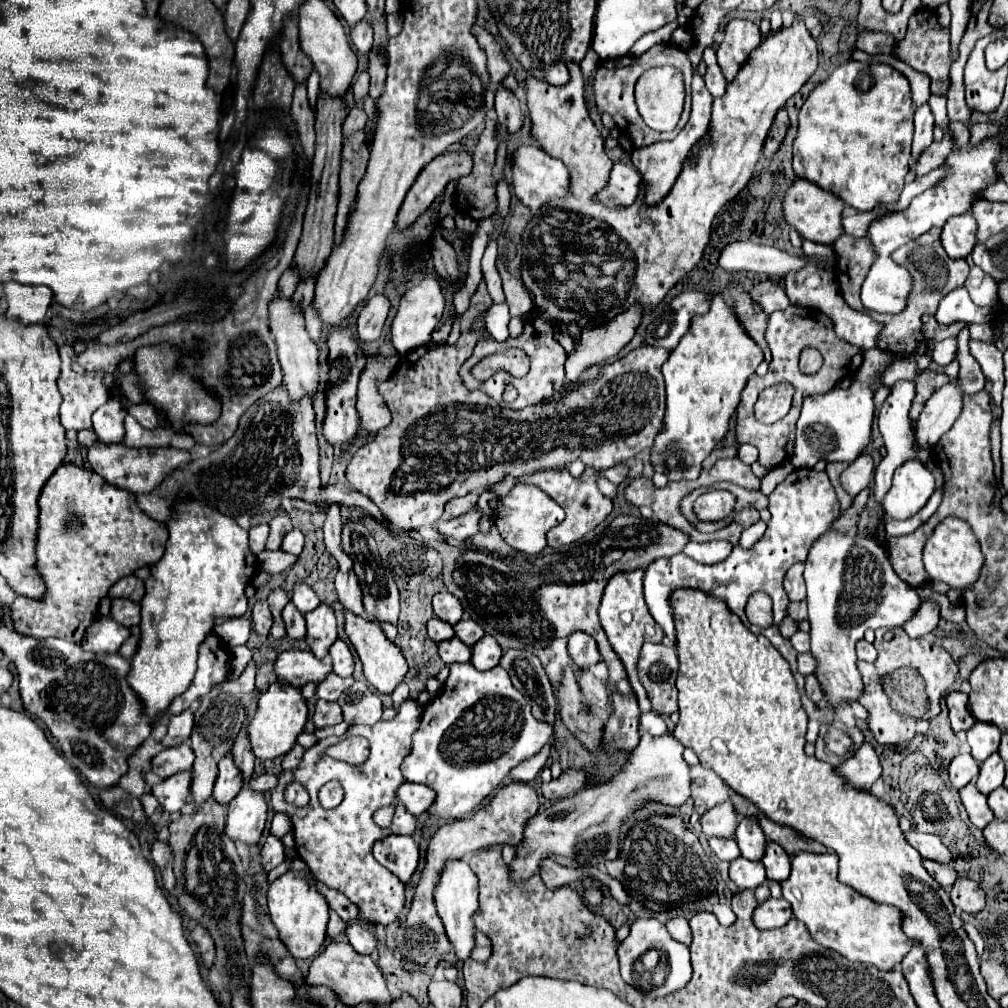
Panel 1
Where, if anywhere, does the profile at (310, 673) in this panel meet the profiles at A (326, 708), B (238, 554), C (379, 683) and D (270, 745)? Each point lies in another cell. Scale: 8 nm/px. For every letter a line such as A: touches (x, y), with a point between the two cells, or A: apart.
A: apart
B: apart
C: apart
D: touches (289, 683)

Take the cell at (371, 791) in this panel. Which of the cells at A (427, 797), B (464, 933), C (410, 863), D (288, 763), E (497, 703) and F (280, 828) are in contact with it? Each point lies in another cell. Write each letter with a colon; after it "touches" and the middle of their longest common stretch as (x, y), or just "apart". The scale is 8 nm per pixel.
A: touches (408, 811)
B: apart
C: touches (383, 865)
D: touches (297, 764)
E: touches (410, 747)
F: touches (289, 817)

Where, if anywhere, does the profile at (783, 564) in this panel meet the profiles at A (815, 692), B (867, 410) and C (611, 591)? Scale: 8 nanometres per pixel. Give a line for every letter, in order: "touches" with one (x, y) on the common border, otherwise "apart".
A: touches (806, 692)
B: touches (802, 467)
C: touches (646, 603)

